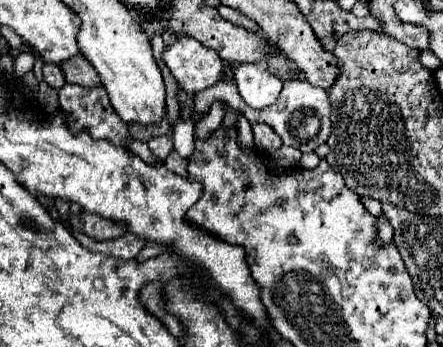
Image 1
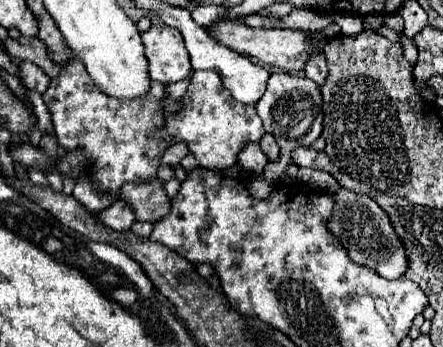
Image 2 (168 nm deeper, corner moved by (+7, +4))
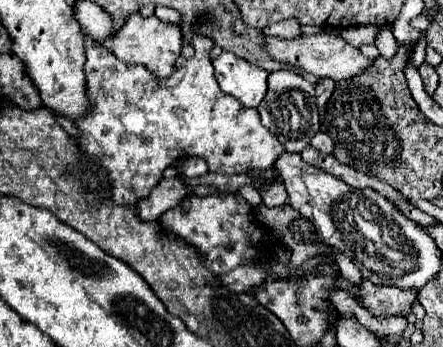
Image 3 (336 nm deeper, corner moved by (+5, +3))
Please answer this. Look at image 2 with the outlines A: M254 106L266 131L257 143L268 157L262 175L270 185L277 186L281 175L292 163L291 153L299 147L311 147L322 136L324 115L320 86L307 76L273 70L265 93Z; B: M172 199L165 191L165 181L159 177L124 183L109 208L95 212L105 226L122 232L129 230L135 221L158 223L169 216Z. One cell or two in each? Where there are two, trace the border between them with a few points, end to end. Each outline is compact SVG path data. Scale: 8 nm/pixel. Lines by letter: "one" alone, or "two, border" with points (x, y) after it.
A: two, border (266, 132), (270, 132), (274, 136), (279, 147), (276, 158), (268, 160)
B: two, border (117, 200), (123, 199), (128, 203), (136, 220)

